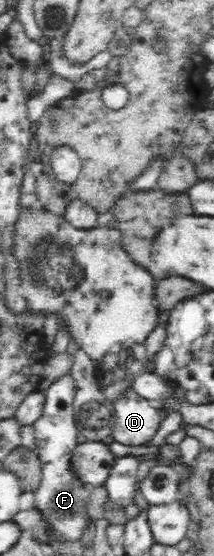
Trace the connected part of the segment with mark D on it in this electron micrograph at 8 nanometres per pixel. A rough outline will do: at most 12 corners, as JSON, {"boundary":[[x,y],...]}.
{"boundary":[[126,389],[113,402],[112,439],[150,442],[166,418]]}

